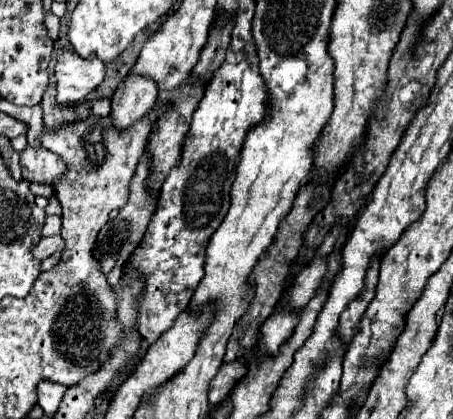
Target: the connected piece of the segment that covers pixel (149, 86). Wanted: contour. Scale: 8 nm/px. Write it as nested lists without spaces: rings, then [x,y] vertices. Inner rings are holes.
[[[129,74],[115,90],[111,104],[111,118],[117,128],[127,128],[143,118],[157,100],[157,86],[149,76]]]

